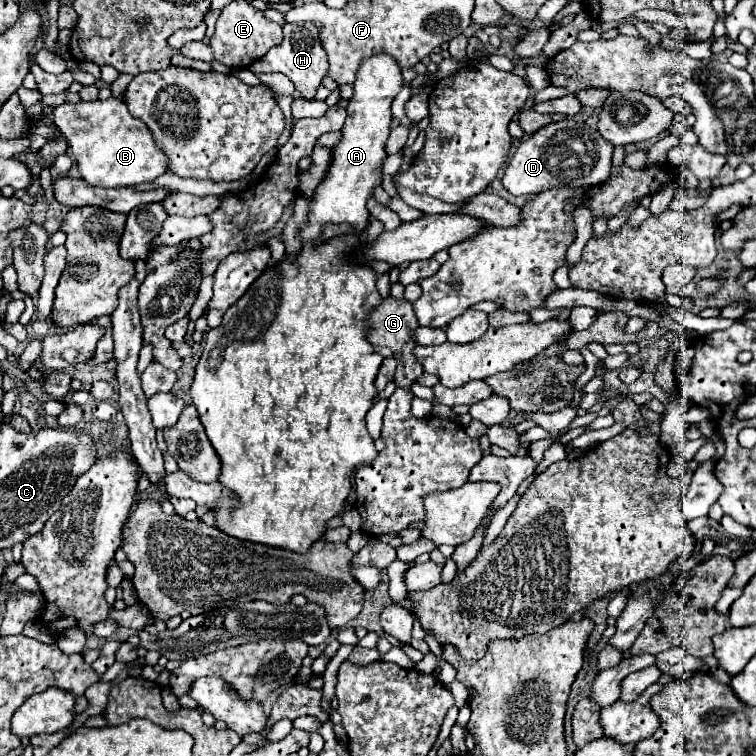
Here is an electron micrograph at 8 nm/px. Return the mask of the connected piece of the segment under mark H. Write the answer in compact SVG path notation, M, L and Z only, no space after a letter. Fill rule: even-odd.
M303 22L303 24L285 24L283 26L283 44L277 48L271 48L261 60L257 60L249 66L253 74L267 72L281 72L285 74L293 84L295 90L303 94L303 98L313 100L317 94L317 88L321 86L321 80L327 76L327 54L319 42L319 32L313 22Z

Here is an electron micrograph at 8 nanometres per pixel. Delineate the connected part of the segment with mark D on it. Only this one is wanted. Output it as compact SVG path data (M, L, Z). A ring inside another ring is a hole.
M565 118L561 122L551 122L525 138L509 158L501 182L505 190L515 196L533 196L543 190L563 186L597 186L611 174L611 154L613 146L599 134L599 130L581 126L573 118Z

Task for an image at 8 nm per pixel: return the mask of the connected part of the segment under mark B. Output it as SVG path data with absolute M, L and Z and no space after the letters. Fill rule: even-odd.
M119 98L61 104L55 108L53 118L79 164L81 178L95 186L137 186L143 182L153 182L167 172L167 154L155 144L153 134L143 120L131 116L127 104Z

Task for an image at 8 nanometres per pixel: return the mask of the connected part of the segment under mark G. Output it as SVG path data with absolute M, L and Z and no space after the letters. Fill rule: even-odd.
M385 298L381 302L381 306L377 306L371 312L371 324L369 324L369 332L367 332L367 340L373 346L387 346L393 350L393 356L397 360L397 372L395 372L395 382L399 388L411 388L411 384L423 374L423 366L417 362L417 358L413 356L413 348L415 348L415 330L419 328L413 304L407 300L395 300L395 298Z

